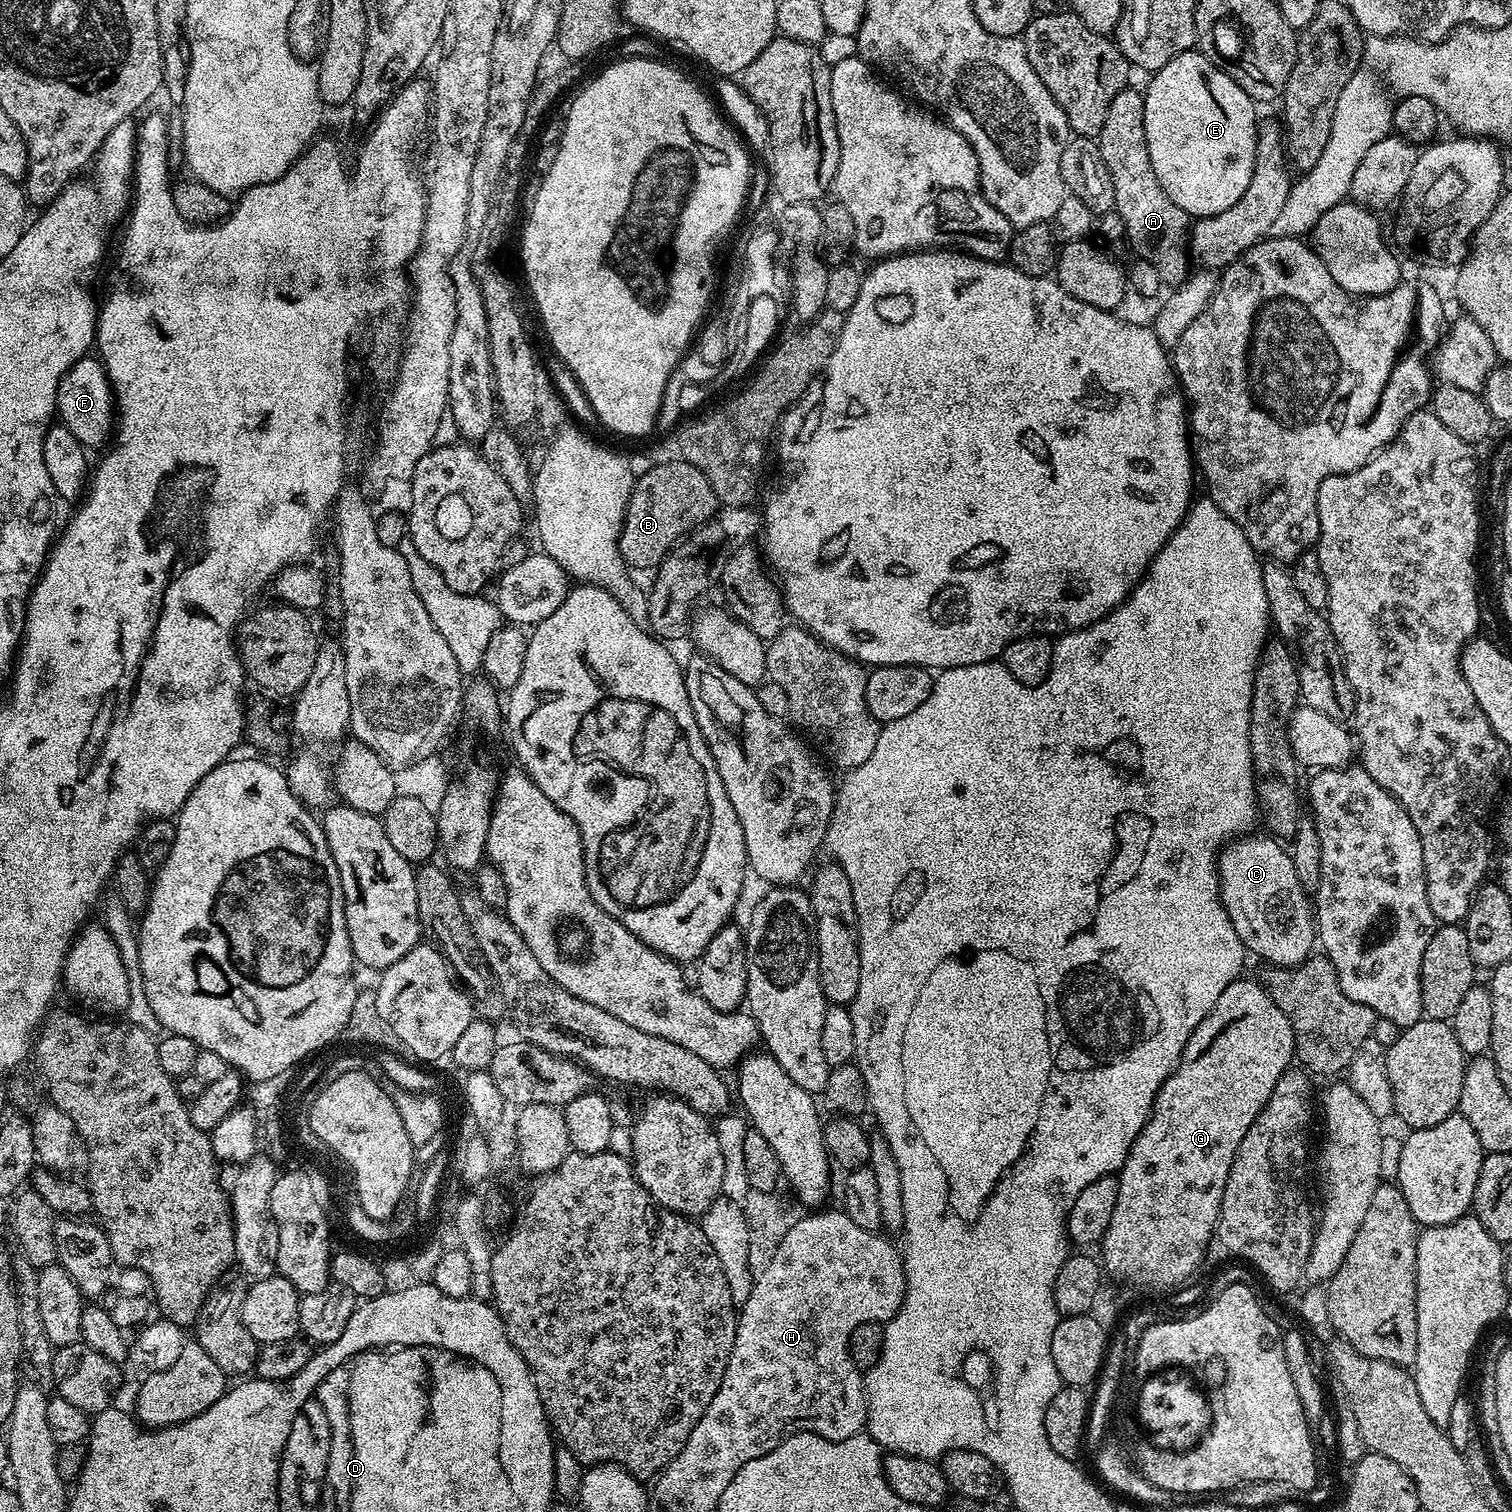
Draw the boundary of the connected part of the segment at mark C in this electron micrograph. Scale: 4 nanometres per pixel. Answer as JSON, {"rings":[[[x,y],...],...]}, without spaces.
{"rings":[[[1245,834],[1219,853],[1220,901],[1251,955],[1261,956],[1268,966],[1294,968],[1313,955],[1318,940],[1314,904],[1298,880],[1291,851],[1271,835],[1256,835]]]}

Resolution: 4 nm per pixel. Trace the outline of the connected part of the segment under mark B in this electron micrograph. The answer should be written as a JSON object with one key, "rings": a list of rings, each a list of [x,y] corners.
{"rings":[[[683,458],[675,459],[665,464],[653,463],[646,474],[635,477],[620,534],[621,557],[629,569],[655,569],[693,528],[712,519],[718,511],[718,501],[710,482],[706,482],[706,474]]]}

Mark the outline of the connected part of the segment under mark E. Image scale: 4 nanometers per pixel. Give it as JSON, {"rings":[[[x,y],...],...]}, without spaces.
{"rings":[[[1200,50],[1170,58],[1149,80],[1148,88],[1143,89],[1146,146],[1162,190],[1190,218],[1230,210],[1246,194],[1250,174],[1254,174],[1257,105]]]}

